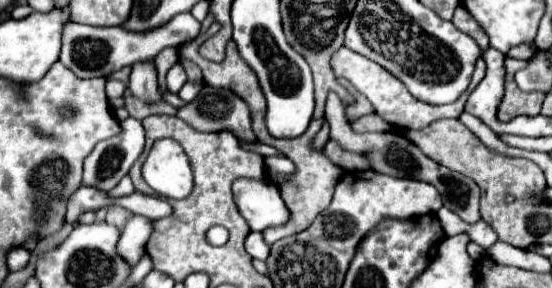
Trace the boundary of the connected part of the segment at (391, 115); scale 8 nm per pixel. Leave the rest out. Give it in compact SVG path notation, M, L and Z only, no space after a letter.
M341 46L335 54L333 54L333 60L331 60L331 66L335 70L335 76L343 76L347 78L361 94L367 96L367 100L375 106L375 112L387 120L391 126L395 128L405 128L405 130L419 130L419 128L425 128L429 126L431 122L435 120L443 120L443 118L459 118L459 114L463 112L463 106L469 98L469 94L477 88L477 84L483 80L485 76L485 62L483 60L477 60L477 66L475 66L475 74L473 74L473 80L469 84L469 88L465 90L465 94L459 96L459 100L455 100L453 104L445 104L445 106L429 106L425 102L419 102L417 98L413 98L409 94L409 90L405 90L405 86L393 76L389 74L385 68L381 68L379 64L373 64L373 60L367 60L365 56Z

